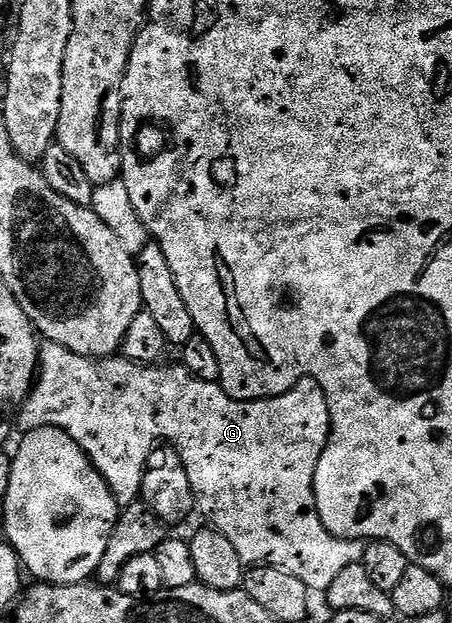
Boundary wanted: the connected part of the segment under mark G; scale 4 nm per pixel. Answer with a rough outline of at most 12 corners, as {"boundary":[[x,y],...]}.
{"boundary":[[44,341],[19,432],[60,429],[137,504],[175,447],[245,567],[361,564],[316,510],[313,377],[239,401],[183,364]]}

